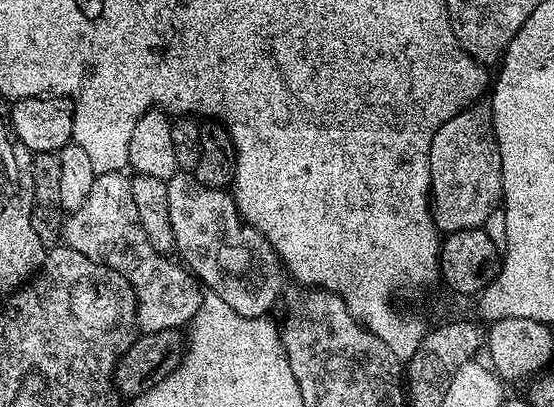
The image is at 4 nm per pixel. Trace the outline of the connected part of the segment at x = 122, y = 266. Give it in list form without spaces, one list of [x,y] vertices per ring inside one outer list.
[[[123,171],[98,176],[89,197],[63,221],[62,242],[93,261],[121,273],[135,289],[135,322],[140,332],[183,329],[201,305],[204,292],[182,262],[149,245],[133,205],[130,178]]]

